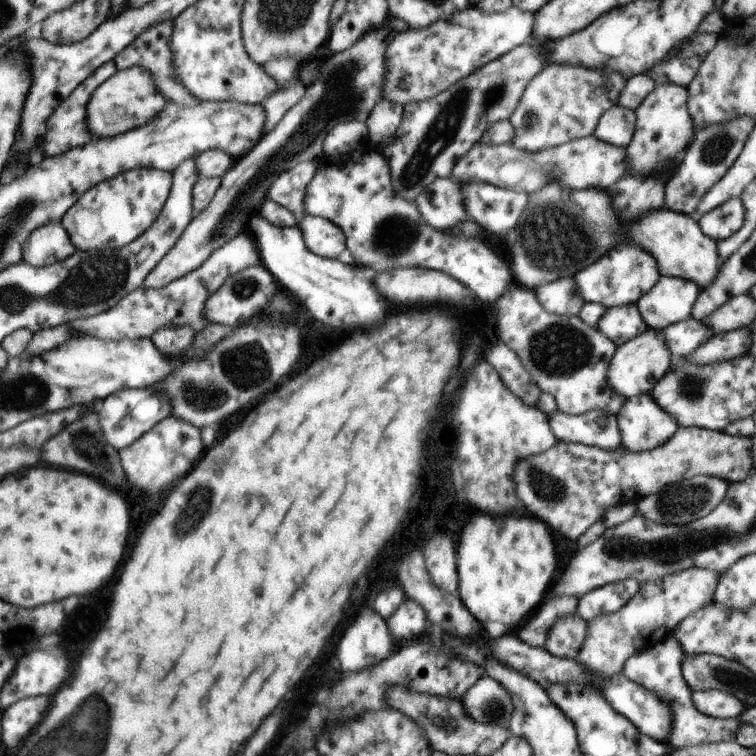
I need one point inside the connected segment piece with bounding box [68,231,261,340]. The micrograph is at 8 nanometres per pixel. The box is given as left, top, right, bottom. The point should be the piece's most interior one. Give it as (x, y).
(146, 310)

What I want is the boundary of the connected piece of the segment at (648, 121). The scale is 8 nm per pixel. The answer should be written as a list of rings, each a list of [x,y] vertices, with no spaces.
[[[658,84],[635,110],[635,131],[626,148],[628,174],[632,176],[660,176],[670,172],[682,159],[694,136],[692,117],[686,108],[687,87],[680,84]]]

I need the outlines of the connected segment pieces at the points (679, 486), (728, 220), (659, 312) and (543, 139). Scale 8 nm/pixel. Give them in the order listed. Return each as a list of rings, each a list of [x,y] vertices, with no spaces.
[[[696,475],[692,478],[682,480],[682,482],[668,485],[656,492],[656,494],[640,498],[636,502],[637,512],[646,518],[646,520],[652,520],[652,522],[658,522],[658,524],[684,526],[712,512],[712,509],[716,508],[724,500],[728,486],[729,482],[722,480],[722,478]]]
[[[731,198],[714,208],[706,214],[698,217],[698,224],[702,232],[712,238],[712,240],[719,241],[732,234],[737,233],[742,224],[744,224],[746,209],[741,198]]]
[[[661,275],[656,286],[646,292],[635,304],[649,328],[663,329],[677,322],[689,319],[692,308],[701,289],[692,282],[680,277]]]
[[[551,64],[540,70],[526,86],[509,121],[514,126],[510,144],[520,152],[540,152],[594,134],[603,112],[616,105],[626,84],[620,72],[604,72],[602,68],[584,68],[570,64]]]

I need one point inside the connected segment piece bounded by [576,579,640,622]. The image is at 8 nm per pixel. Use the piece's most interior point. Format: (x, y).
(611, 597)

